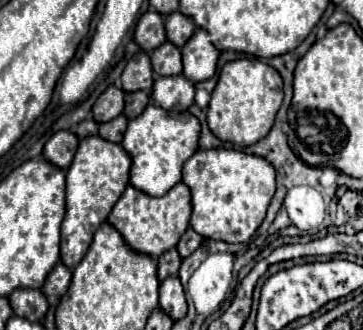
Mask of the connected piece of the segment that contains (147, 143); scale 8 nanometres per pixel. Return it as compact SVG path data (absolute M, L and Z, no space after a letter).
M149 104L137 118L129 120L127 132L123 134L123 150L131 156L131 170L129 170L129 184L139 188L147 196L163 196L167 194L177 182L181 182L181 168L185 160L189 160L199 140L199 120L189 112L167 112Z

